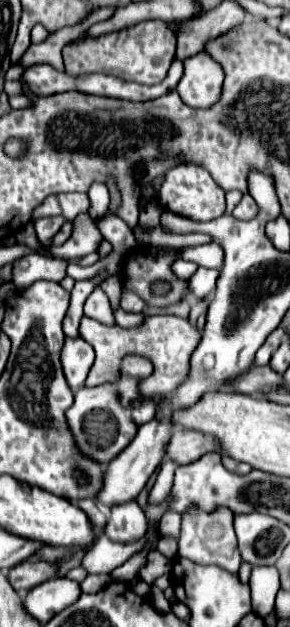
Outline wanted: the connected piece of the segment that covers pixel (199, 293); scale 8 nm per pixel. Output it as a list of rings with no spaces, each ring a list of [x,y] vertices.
[[[199,267],[191,276],[191,292],[197,298],[211,298],[215,292],[219,270]]]

